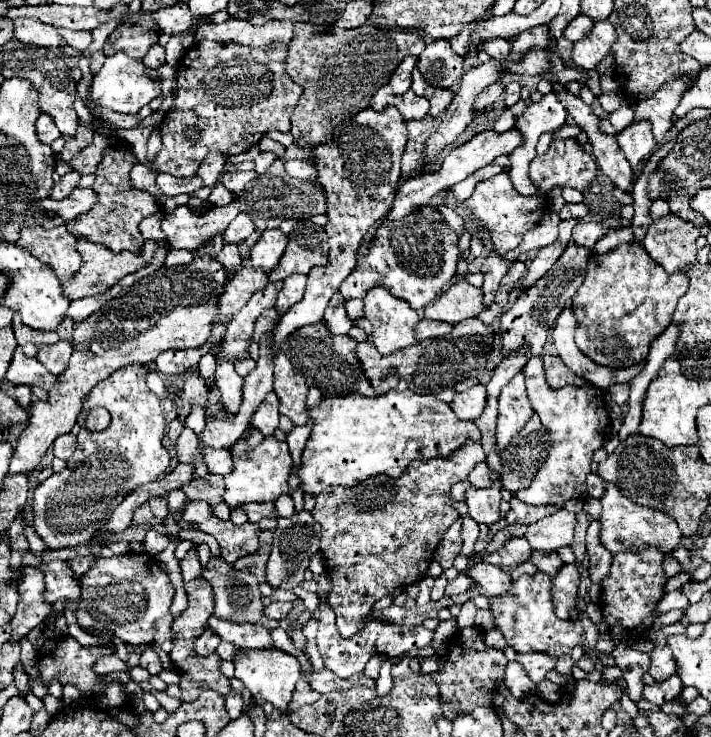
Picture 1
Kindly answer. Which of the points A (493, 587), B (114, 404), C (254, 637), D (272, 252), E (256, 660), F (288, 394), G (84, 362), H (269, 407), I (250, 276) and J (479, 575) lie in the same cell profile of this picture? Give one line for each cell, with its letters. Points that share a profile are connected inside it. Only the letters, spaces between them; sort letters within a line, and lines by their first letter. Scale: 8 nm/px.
A J
B
C
D
E
F
G
H
I

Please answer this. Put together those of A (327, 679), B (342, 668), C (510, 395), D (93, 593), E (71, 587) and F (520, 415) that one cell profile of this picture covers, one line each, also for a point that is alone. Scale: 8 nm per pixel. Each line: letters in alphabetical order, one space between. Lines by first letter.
A
B
C F
D
E

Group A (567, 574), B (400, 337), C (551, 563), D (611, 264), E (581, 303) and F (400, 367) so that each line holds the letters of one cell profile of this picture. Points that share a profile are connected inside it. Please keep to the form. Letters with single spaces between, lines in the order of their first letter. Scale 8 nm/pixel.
A
B
C
D E
F

